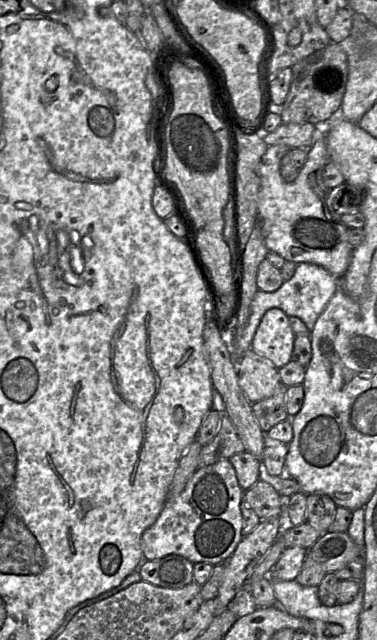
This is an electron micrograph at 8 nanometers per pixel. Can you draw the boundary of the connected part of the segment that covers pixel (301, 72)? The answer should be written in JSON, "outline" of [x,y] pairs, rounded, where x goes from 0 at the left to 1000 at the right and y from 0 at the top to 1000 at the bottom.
{"outline":[[[875,67],[775,103],[777,122],[748,164],[751,192],[854,192],[905,169],[923,122],[918,73]]]}

